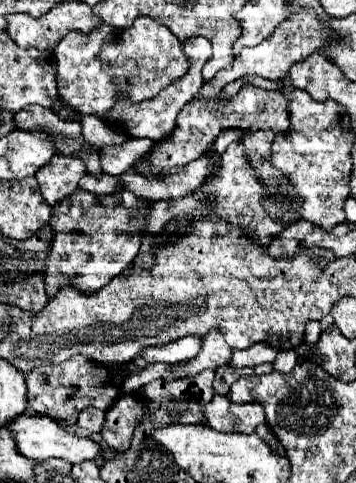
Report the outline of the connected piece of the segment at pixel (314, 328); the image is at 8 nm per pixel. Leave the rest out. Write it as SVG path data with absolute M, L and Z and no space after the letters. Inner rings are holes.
M308 321L308 323L306 323L304 341L310 345L310 343L316 343L318 337L320 337L320 321Z

